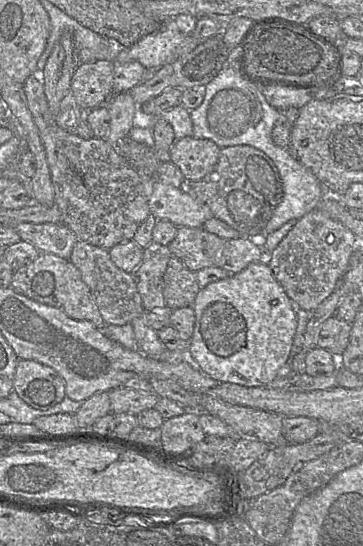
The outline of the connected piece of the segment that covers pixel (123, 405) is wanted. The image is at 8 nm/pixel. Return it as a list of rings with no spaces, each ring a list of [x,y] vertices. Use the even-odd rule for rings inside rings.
[[[119,387],[109,391],[111,403],[111,413],[128,413],[137,415],[138,413],[155,408],[159,397],[152,393],[144,393],[125,387]]]

